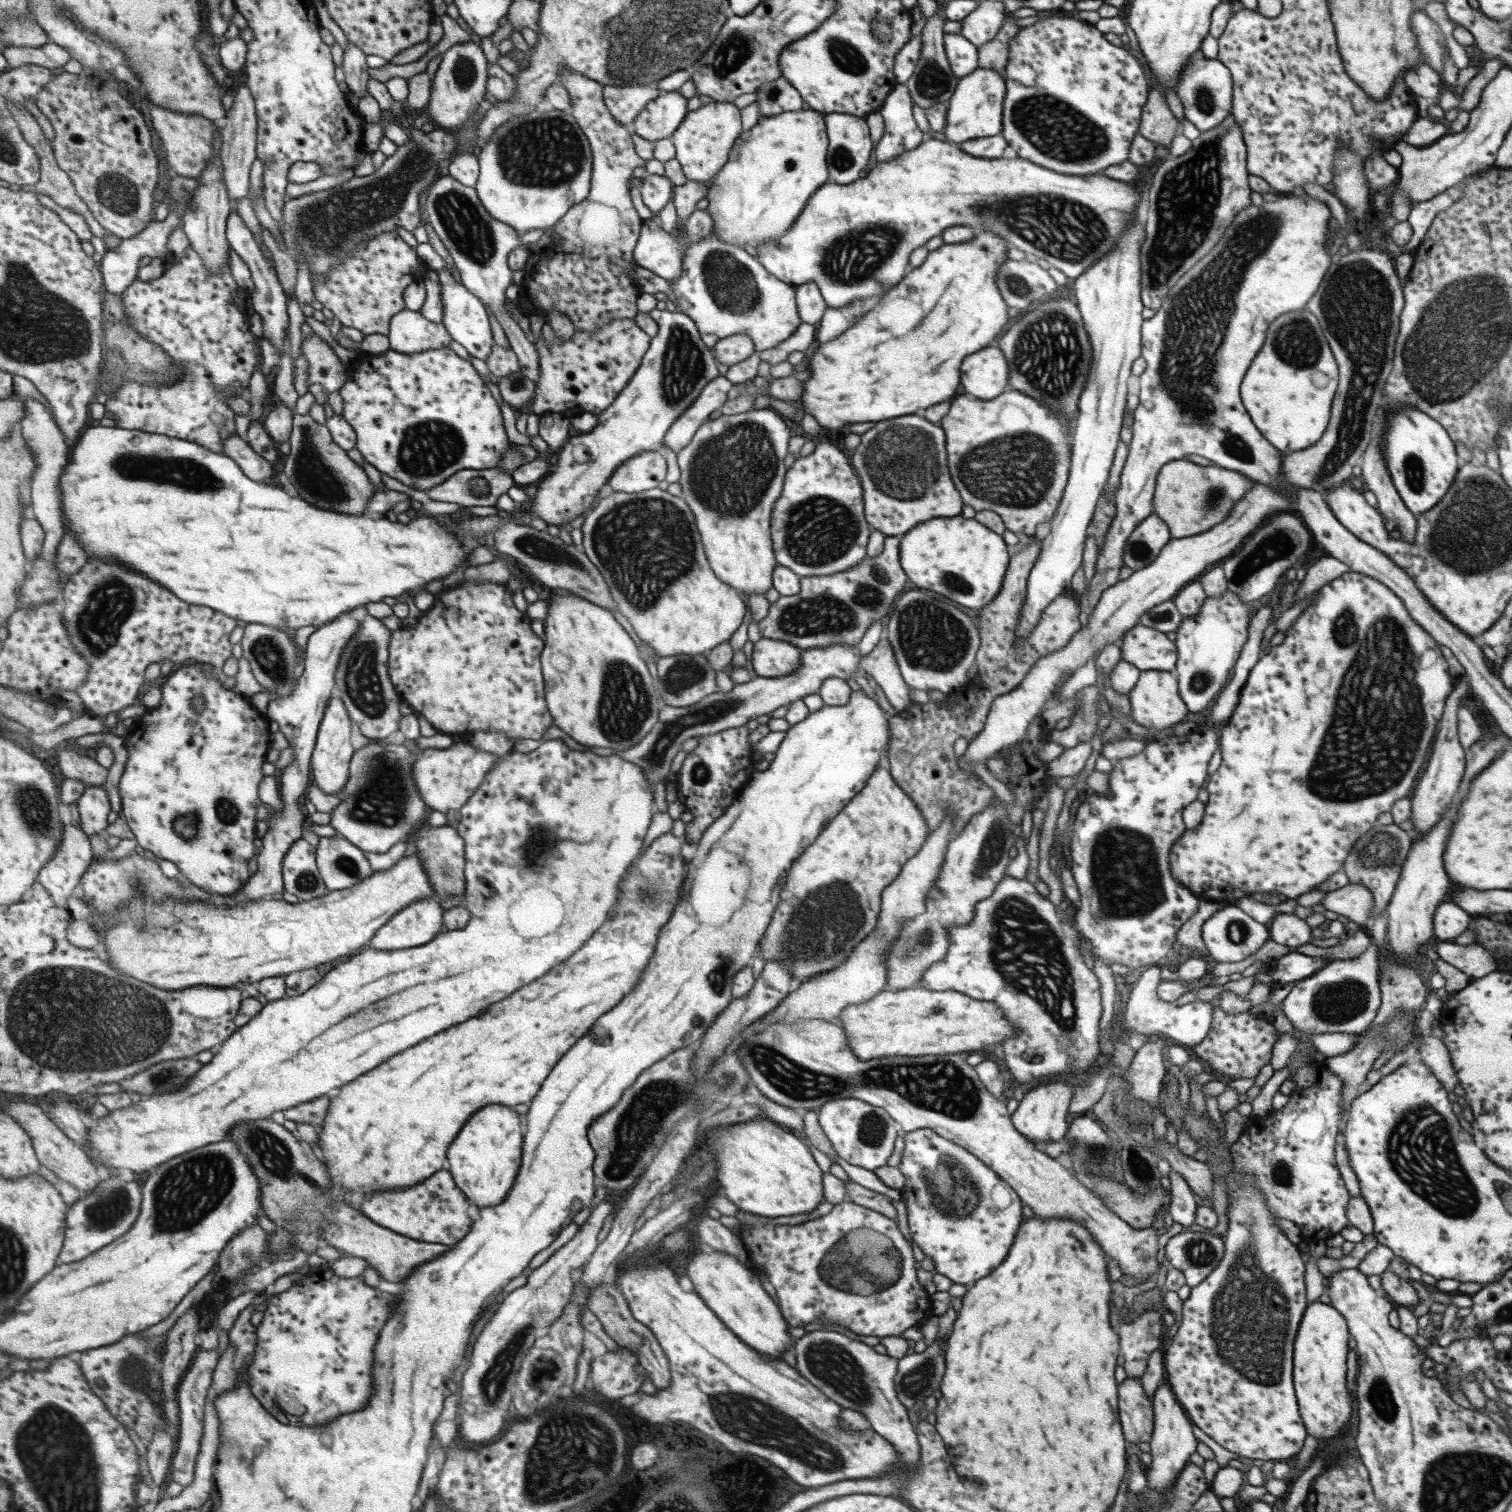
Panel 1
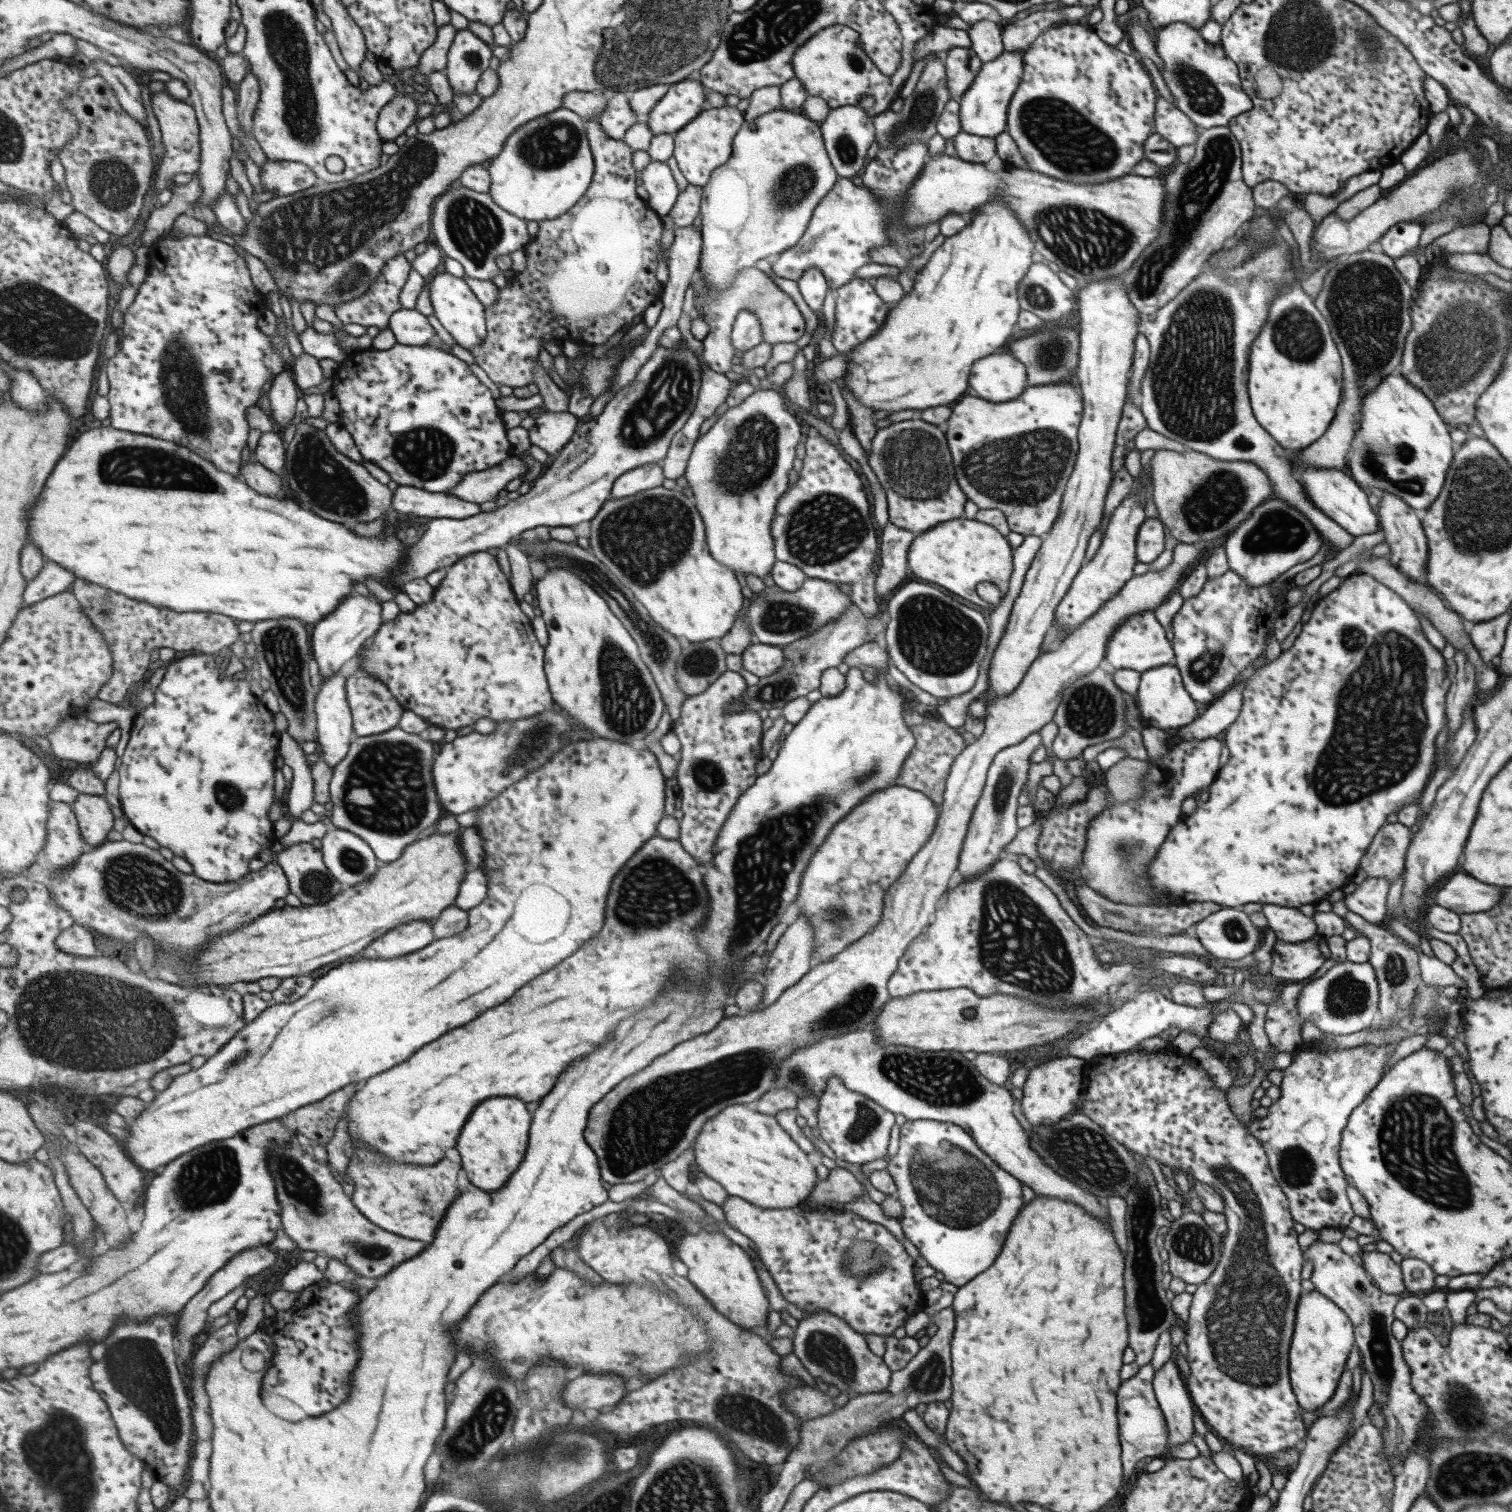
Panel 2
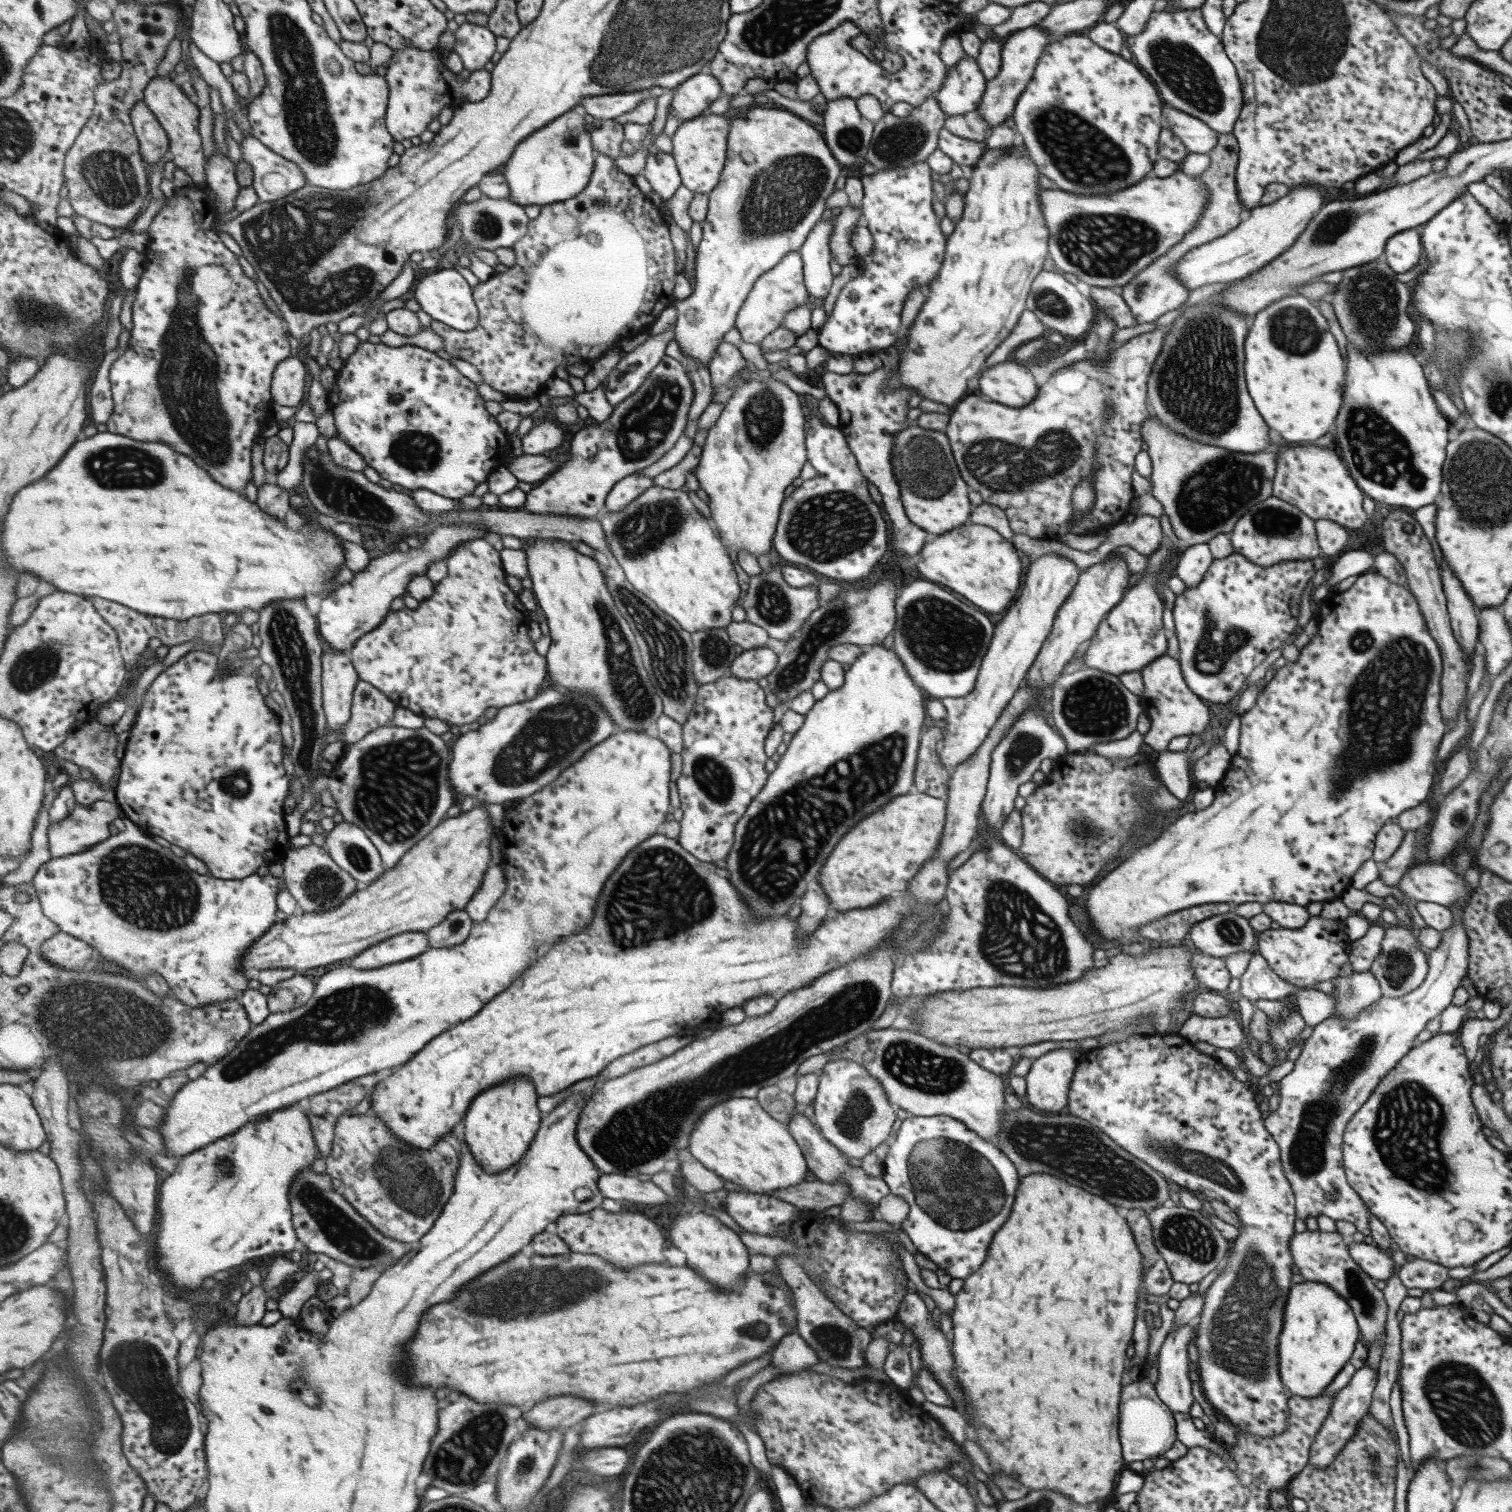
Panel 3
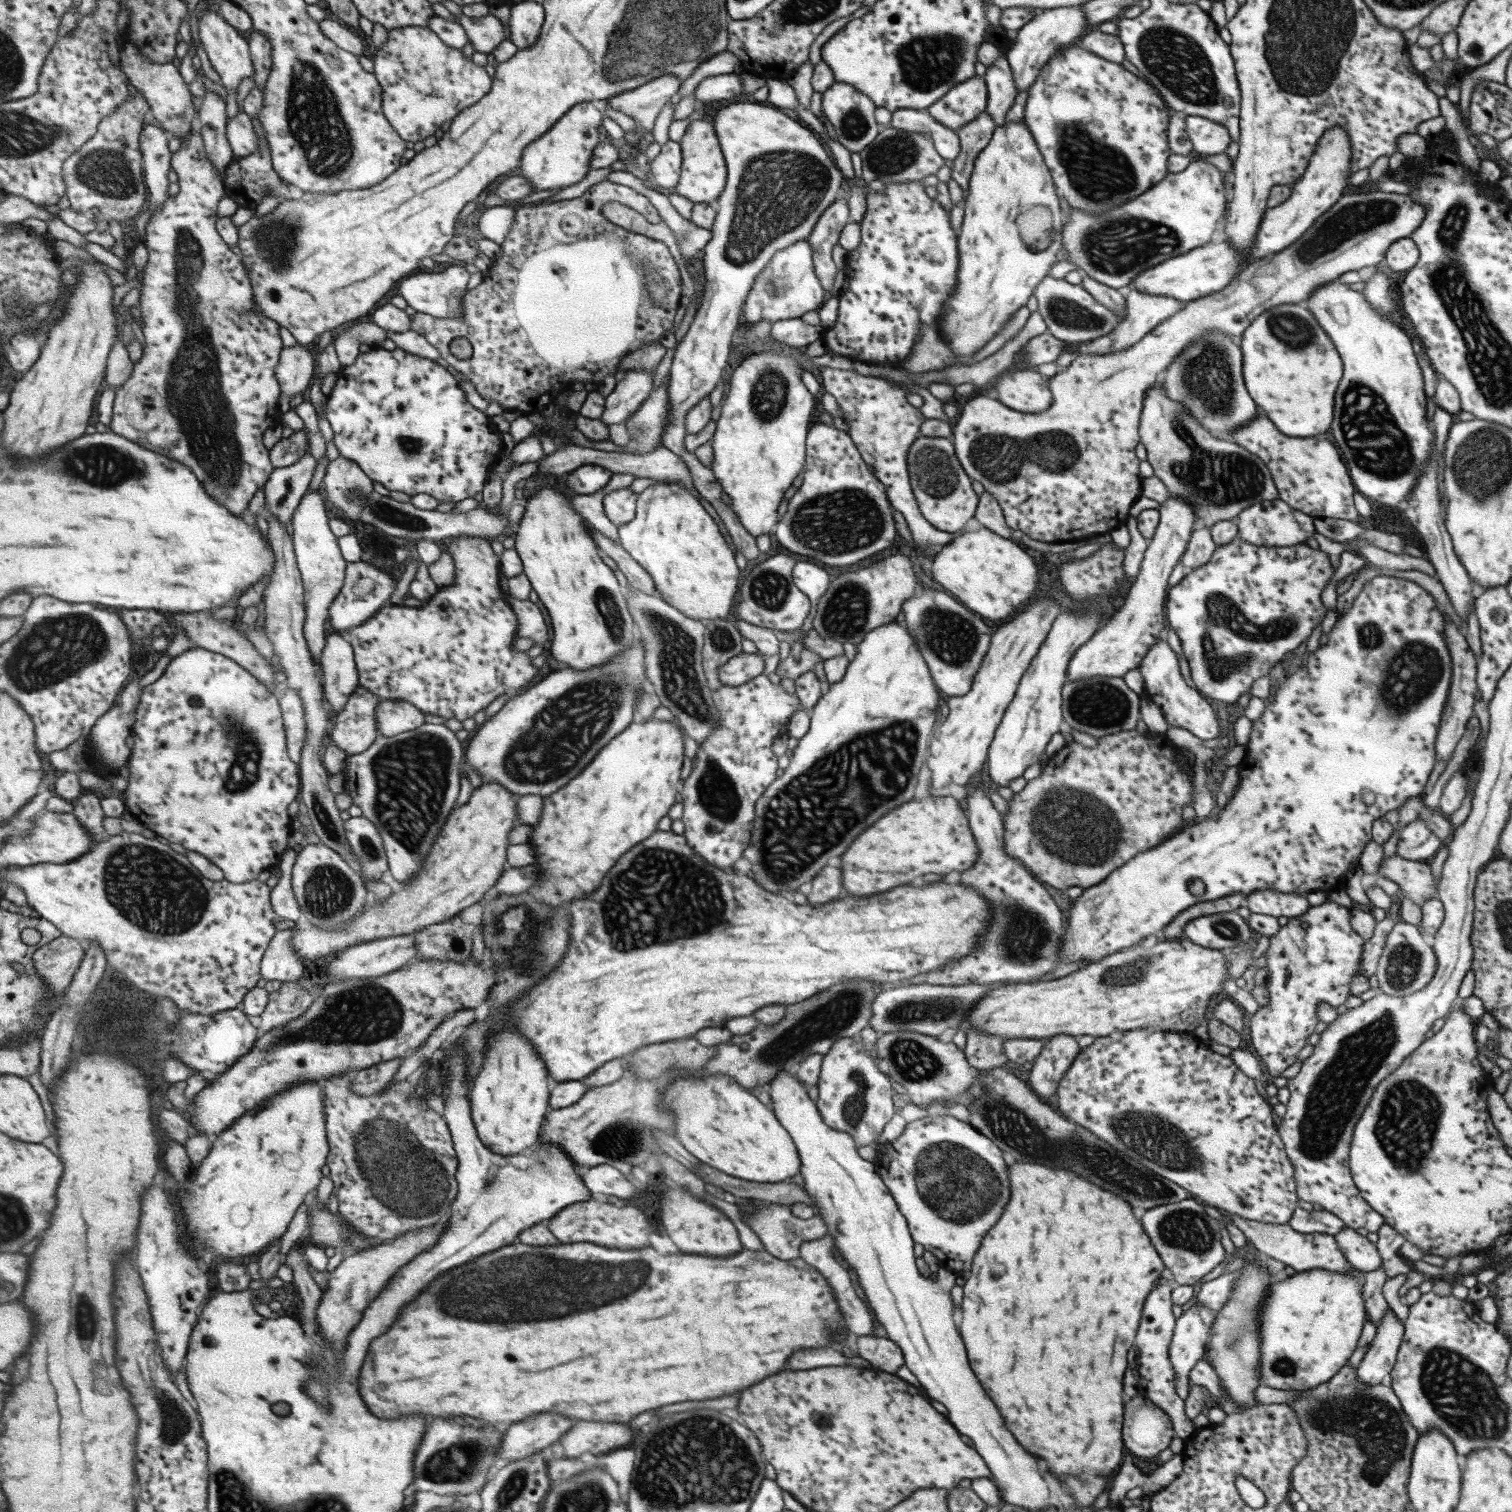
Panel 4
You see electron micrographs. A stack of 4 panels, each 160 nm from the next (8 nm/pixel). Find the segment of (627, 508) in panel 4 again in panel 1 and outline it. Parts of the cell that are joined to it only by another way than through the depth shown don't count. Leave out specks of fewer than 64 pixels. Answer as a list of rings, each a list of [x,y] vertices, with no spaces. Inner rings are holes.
[[[660,451],[645,452],[625,462],[608,484],[614,492],[640,493],[659,486],[667,476],[667,460]]]

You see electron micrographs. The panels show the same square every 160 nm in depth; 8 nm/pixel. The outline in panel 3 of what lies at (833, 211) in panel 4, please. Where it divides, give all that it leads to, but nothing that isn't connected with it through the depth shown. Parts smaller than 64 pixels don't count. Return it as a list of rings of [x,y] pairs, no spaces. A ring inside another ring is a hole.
[[[819,221],[806,236],[797,250],[802,260],[803,286],[810,294],[814,304],[818,304],[827,295],[832,284],[829,269],[829,239],[833,221]]]

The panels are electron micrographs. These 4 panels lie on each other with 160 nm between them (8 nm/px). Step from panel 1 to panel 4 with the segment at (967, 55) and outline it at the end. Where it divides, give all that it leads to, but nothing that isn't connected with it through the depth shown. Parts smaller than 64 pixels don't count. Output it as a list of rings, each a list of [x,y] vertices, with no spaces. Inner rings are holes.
[[[975,73],[950,88],[942,97],[924,109],[935,122],[956,132],[977,118],[986,107],[986,84]]]

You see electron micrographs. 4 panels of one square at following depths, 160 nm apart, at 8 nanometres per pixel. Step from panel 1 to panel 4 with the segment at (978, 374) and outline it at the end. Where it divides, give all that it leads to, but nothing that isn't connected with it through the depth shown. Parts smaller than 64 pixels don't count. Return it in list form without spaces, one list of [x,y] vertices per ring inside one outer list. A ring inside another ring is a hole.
[[[1017,370],[1000,376],[995,383],[995,392],[1003,406],[1027,414],[1048,410],[1052,403],[1050,388],[1037,370]]]

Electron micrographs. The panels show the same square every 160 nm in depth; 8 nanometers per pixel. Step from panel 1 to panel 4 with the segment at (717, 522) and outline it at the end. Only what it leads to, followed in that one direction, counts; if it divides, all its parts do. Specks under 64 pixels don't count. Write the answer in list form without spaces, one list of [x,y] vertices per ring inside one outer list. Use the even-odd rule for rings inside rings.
[[[773,343],[757,353],[747,355],[729,378],[728,394],[721,405],[720,416],[709,440],[714,457],[709,468],[719,481],[723,492],[731,499],[730,508],[743,528],[754,538],[772,532],[777,517],[777,506],[783,492],[791,486],[793,478],[804,465],[805,439],[813,412],[813,395],[801,383],[802,368],[787,345]]]

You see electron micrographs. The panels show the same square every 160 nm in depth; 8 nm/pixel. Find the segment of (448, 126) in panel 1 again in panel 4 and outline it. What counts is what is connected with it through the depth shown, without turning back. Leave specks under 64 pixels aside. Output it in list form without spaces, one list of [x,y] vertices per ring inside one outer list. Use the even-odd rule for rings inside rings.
[[[462,12],[455,18],[465,27],[470,42],[477,52],[492,54],[499,44],[509,38],[503,21],[500,21],[500,18],[494,14],[471,18]]]

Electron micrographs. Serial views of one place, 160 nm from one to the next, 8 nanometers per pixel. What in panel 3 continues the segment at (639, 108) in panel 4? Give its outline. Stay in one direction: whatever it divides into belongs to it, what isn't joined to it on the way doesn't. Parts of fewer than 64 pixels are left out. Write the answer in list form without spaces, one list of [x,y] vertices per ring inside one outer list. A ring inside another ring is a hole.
[[[654,86],[627,94],[589,96],[581,105],[585,106],[589,115],[605,121],[627,114],[629,110],[635,110],[646,98],[659,98],[661,94],[665,94],[665,87]]]

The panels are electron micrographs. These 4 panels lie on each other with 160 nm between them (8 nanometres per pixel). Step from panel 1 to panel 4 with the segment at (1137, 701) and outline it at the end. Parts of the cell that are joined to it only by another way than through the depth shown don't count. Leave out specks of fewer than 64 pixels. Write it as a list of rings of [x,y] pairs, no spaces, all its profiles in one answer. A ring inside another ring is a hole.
[[[1158,639],[1154,642],[1138,666],[1144,685],[1144,696],[1160,708],[1162,717],[1169,726],[1168,731],[1173,726],[1179,726],[1201,740],[1211,740],[1219,734],[1215,712],[1197,690],[1185,684],[1177,664],[1176,654],[1169,648],[1166,640]]]

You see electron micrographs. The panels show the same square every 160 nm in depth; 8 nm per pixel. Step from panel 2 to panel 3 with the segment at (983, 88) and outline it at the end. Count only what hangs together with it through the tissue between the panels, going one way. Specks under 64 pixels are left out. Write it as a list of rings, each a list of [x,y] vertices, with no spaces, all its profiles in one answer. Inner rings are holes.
[[[1031,25],[1009,34],[1007,40],[1000,46],[1000,67],[997,76],[986,80],[983,96],[975,110],[981,113],[989,128],[1003,123],[1005,118],[1012,114],[1016,100],[1031,80],[1038,58],[1050,43],[1050,39],[1053,39],[1053,36],[1050,36],[1047,31],[1037,25]]]

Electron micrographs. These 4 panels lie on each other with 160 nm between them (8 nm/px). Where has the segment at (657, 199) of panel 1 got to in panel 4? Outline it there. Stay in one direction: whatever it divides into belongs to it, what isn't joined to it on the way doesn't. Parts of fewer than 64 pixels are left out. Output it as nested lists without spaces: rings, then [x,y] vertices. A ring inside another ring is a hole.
[[[669,140],[650,164],[652,179],[664,188],[675,188],[681,167],[681,148],[675,140]]]

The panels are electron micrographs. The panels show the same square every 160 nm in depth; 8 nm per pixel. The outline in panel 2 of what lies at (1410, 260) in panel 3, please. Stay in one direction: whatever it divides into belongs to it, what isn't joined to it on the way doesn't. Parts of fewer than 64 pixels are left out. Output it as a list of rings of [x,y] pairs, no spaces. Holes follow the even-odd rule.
[[[1399,222],[1380,236],[1376,245],[1378,252],[1385,254],[1389,260],[1405,256],[1418,246],[1421,228],[1419,222]]]

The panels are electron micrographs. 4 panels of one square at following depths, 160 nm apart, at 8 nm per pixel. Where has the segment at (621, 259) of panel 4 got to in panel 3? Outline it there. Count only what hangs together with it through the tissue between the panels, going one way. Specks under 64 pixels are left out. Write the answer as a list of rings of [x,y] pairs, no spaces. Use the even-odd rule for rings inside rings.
[[[596,153],[596,170],[588,189],[567,202],[559,202],[559,204],[542,208],[540,215],[531,220],[528,233],[512,246],[516,252],[516,263],[512,267],[508,267],[505,273],[496,274],[488,282],[483,282],[477,288],[473,288],[476,303],[480,309],[479,326],[469,332],[461,332],[461,330],[445,325],[441,321],[432,319],[429,327],[442,337],[444,350],[450,356],[471,363],[482,375],[483,382],[503,395],[514,399],[529,399],[544,392],[547,382],[555,377],[555,372],[561,366],[568,371],[569,364],[575,364],[575,362],[577,364],[594,364],[617,344],[620,344],[620,341],[626,339],[627,336],[648,331],[654,322],[657,322],[663,311],[676,301],[675,294],[673,294],[675,286],[673,285],[678,272],[676,270],[677,259],[672,234],[670,233],[670,223],[666,221],[661,208],[657,208],[647,195],[639,190],[634,177],[617,170],[617,162],[613,157]]]

